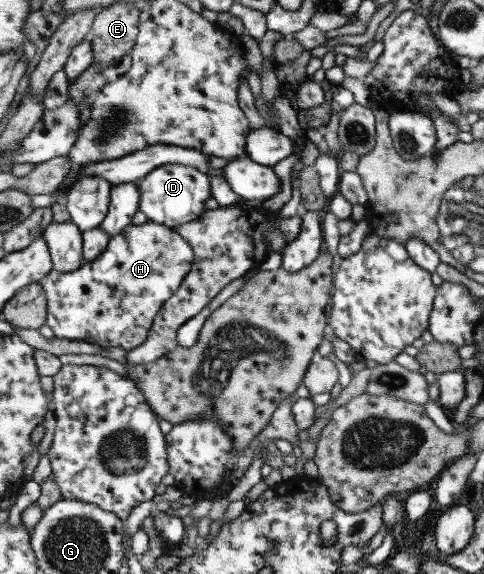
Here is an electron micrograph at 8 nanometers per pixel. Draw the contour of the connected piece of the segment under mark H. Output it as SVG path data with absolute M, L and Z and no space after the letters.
M152 221L144 225L129 225L112 238L110 247L98 259L84 263L73 272L55 270L41 281L48 290L51 310L47 324L60 338L84 340L104 347L139 348L151 335L159 313L183 287L195 263L195 247L178 229Z

